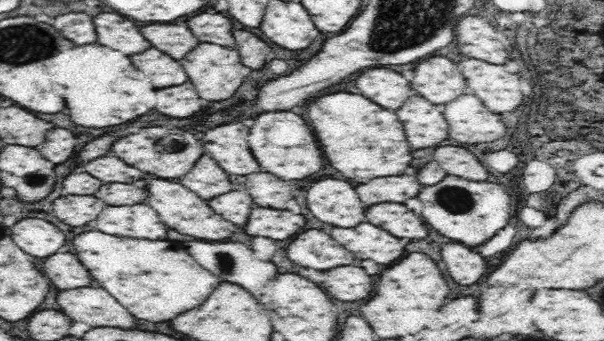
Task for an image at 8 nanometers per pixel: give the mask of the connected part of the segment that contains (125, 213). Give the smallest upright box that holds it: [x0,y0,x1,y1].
[83,204,169,238]

